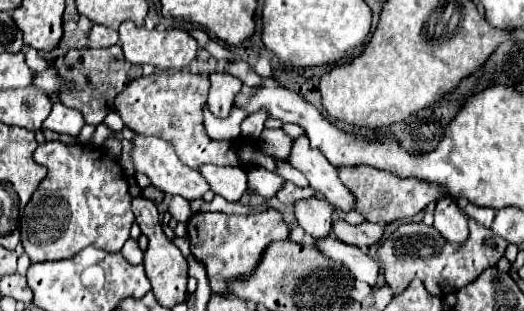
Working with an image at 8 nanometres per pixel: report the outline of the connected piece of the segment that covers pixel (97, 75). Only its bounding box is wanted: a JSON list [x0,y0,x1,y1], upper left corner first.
[57,46,129,124]

